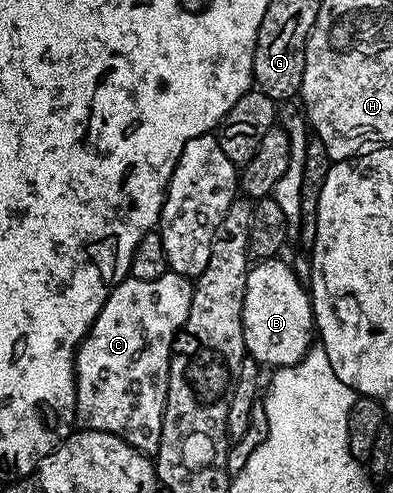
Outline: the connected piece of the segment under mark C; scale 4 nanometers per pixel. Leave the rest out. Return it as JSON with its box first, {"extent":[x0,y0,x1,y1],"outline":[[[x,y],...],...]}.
{"extent":[76,272,193,455],"outline":[[[169,272],[158,276],[158,280],[138,280],[129,276],[112,289],[88,335],[76,349],[77,427],[113,434],[143,454],[155,455],[162,440],[162,416],[168,395],[172,342],[183,330],[190,312],[193,285],[193,279]]]}

